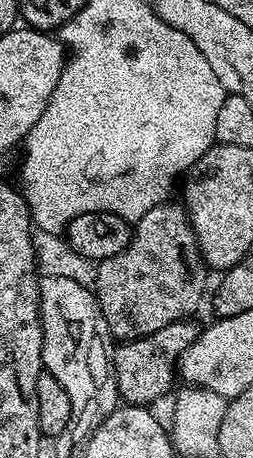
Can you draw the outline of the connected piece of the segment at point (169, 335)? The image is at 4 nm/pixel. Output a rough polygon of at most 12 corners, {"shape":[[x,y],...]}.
{"shape":[[188,320],[112,350],[118,398],[152,406],[197,338]]}

